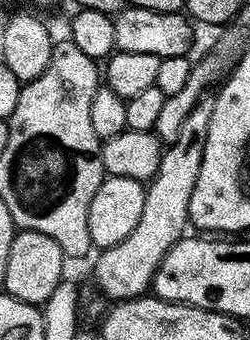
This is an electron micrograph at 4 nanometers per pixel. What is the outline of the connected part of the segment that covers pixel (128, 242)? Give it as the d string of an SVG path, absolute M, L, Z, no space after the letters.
M198 103L187 119L183 119L183 127L179 127L177 138L164 146L161 161L157 164L157 174L148 182L143 199L143 215L139 215L135 231L131 231L123 243L115 243L115 247L107 247L96 254L97 262L93 265L91 277L102 298L110 297L108 300L116 303L146 296L164 256L178 240L186 236L185 225L187 229L190 224L191 191L195 191L199 167L203 167L203 151L207 147L207 127L212 110L212 104Z

